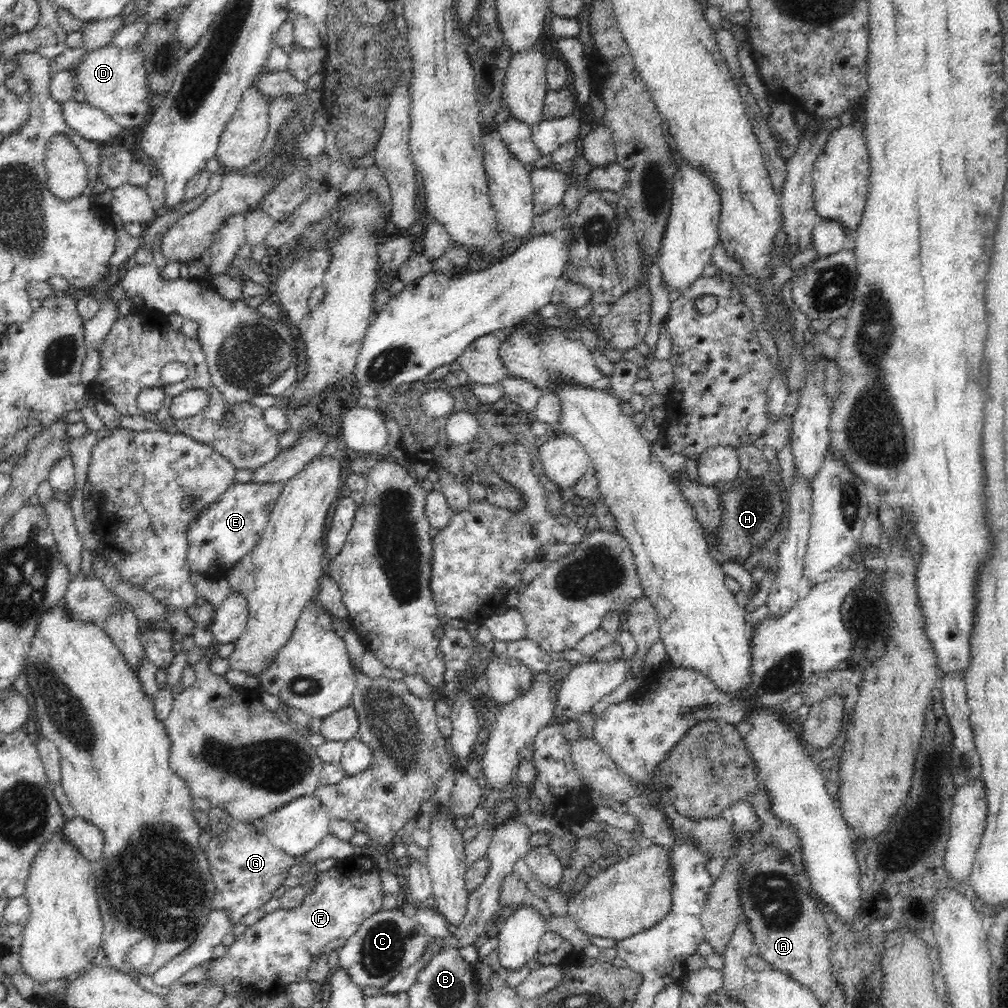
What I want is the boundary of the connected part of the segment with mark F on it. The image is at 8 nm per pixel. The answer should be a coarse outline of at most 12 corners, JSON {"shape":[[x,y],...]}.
{"shape":[[354,854],[296,908],[248,926],[209,978],[259,1001],[304,982],[383,909],[380,869]]}

